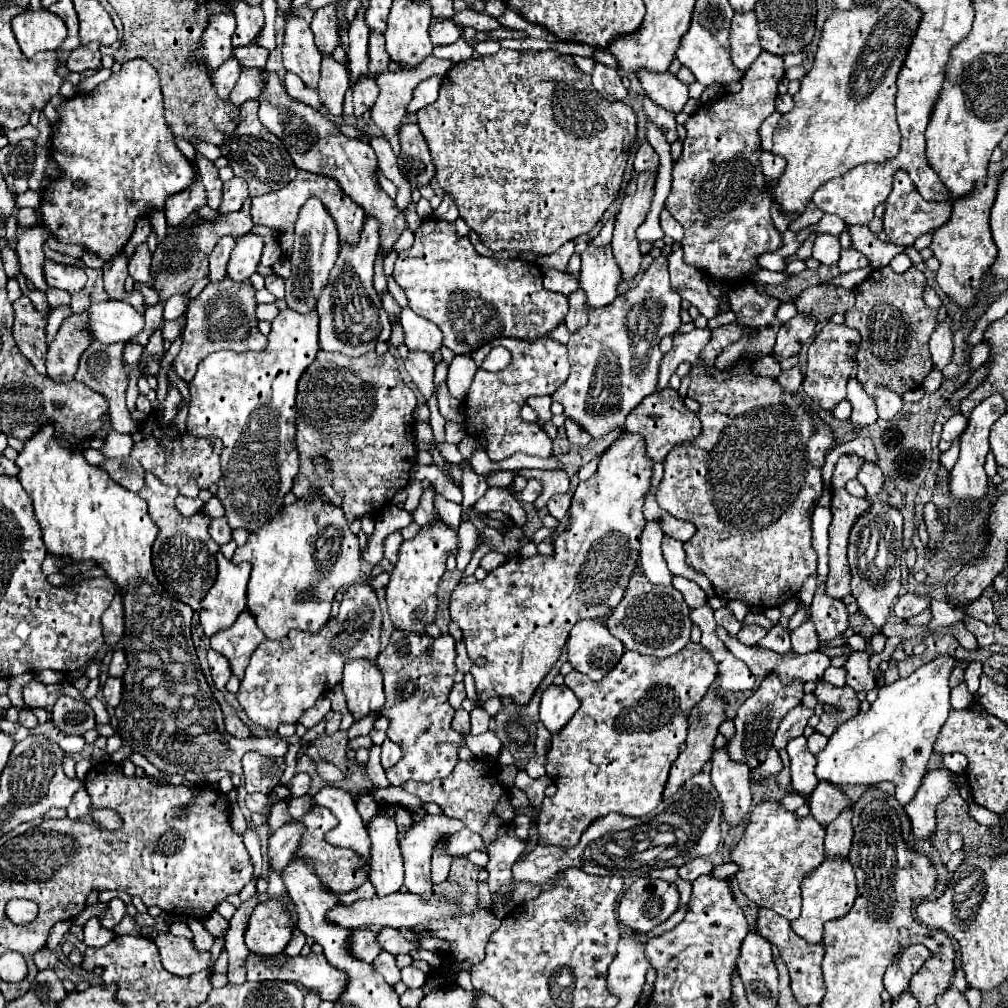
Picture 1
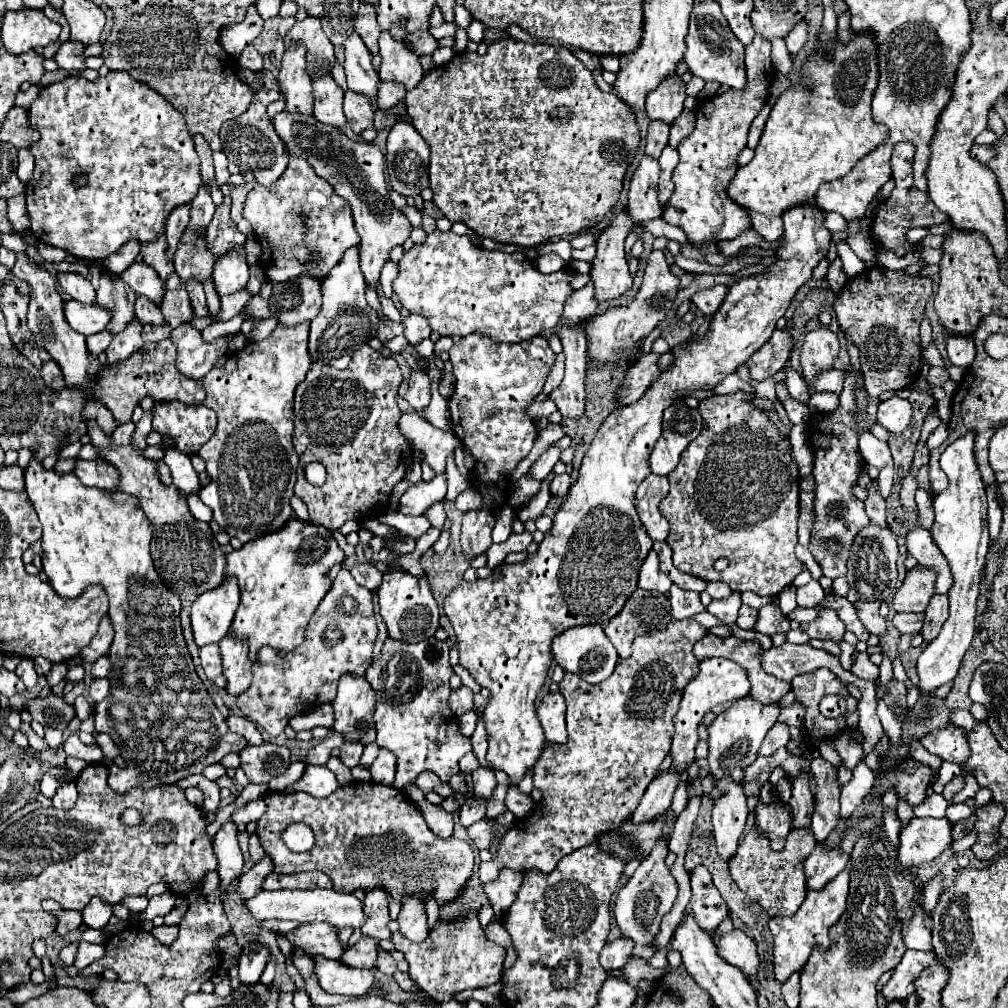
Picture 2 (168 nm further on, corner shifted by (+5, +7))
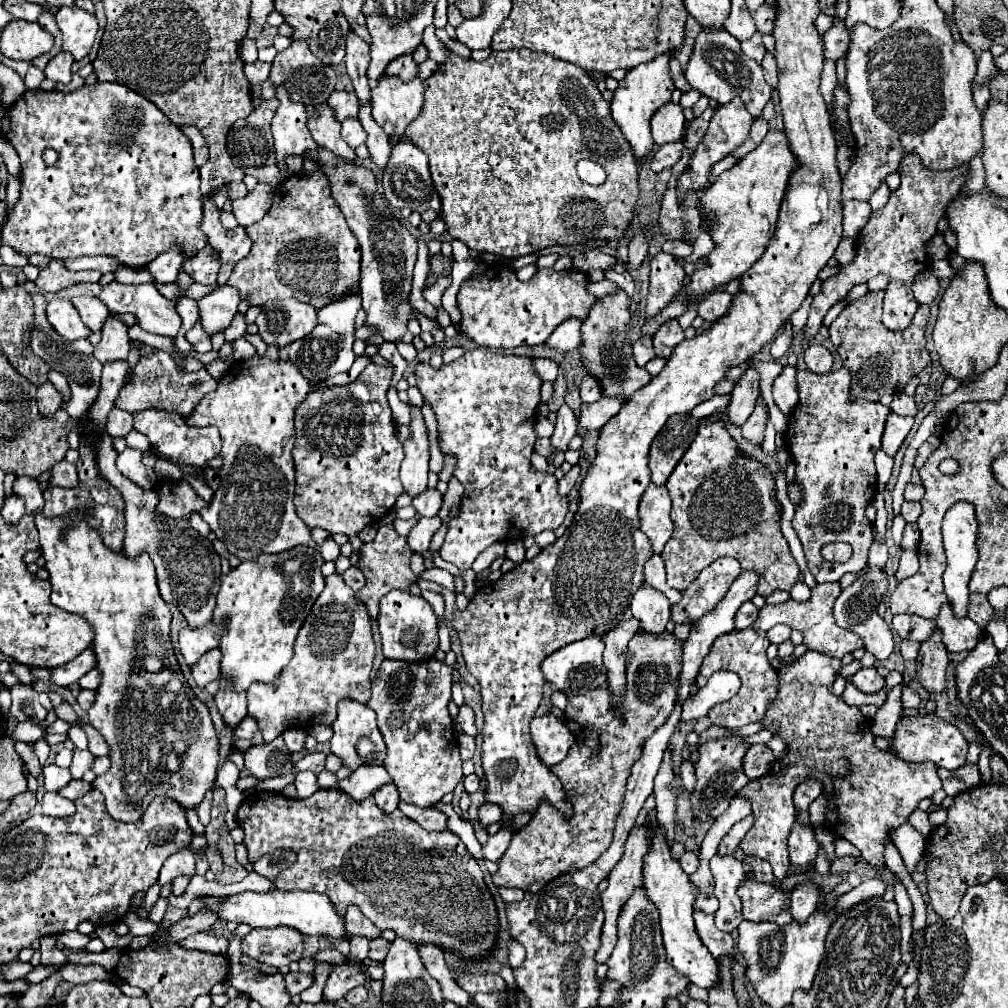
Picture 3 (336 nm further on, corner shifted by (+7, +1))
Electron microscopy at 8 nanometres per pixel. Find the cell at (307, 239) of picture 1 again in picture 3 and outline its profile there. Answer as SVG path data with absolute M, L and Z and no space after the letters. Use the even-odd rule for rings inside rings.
M296 299L266 303L256 317L258 335L266 345L286 347L298 339L304 339L318 325L316 309Z

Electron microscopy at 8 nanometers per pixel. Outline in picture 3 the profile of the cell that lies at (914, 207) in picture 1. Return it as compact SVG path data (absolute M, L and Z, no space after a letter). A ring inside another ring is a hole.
M906 155L898 169L902 181L896 191L890 193L888 203L872 211L868 223L860 231L858 253L852 263L840 265L840 271L822 283L822 291L814 297L810 307L810 317L804 329L806 339L814 339L822 327L822 319L828 309L844 299L850 289L858 283L868 283L872 277L884 273L888 277L888 287L884 295L884 327L890 331L902 331L912 323L912 317L918 309L918 301L912 295L914 277L930 267L926 253L926 243L936 235L936 225L944 215L946 207L954 201L960 187L968 179L968 167L958 167L950 171L932 171L926 169L918 157Z

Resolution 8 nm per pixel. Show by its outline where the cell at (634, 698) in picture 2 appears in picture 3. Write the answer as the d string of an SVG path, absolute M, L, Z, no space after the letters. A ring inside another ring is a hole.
M668 631L664 635L636 633L628 643L626 657L628 687L624 707L610 709L610 693L606 687L568 699L564 715L576 743L566 759L552 765L550 771L560 779L572 803L576 803L576 815L564 823L552 807L544 807L536 819L530 819L530 823L514 833L504 859L498 863L498 873L492 875L494 885L536 893L552 879L588 867L610 847L628 771L636 755L640 755L640 743L668 719L676 703L682 643Z

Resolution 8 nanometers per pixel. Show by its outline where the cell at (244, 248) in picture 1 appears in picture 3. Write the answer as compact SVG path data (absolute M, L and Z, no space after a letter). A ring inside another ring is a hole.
M218 285L210 295L202 297L198 301L198 307L204 333L214 335L224 331L232 323L238 311L238 303L240 295L232 285Z

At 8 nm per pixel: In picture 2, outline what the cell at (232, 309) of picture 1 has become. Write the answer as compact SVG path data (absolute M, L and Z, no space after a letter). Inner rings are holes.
M186 323L172 329L170 339L178 349L178 371L186 377L198 379L204 377L216 361L228 355L232 333L208 343L202 339L202 331L198 331L192 323Z

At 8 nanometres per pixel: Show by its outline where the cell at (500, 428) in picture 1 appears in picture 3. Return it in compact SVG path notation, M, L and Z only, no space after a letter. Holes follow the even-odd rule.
M478 347L474 351L466 351L460 359L442 365L440 369L434 369L428 363L418 363L414 375L424 403L434 409L440 451L444 457L456 457L454 477L464 485L460 513L448 523L448 533L444 545L440 547L440 557L456 565L460 571L466 571L472 567L474 559L496 541L524 539L528 535L536 537L546 529L556 531L564 523L570 503L564 495L558 493L558 479L550 473L534 471L530 463L530 455L536 443L532 423L536 421L542 385L538 373L532 367L532 359Z

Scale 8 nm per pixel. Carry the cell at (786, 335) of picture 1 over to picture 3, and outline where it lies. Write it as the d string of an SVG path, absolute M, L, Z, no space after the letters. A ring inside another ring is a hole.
M746 369L740 383L730 393L730 405L726 409L730 423L736 427L742 427L746 419L752 415L758 397L760 397L758 373L754 369Z

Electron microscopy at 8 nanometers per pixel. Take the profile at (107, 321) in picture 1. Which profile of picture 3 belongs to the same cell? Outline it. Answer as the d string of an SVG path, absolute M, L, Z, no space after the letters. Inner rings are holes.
M52 299L46 307L46 317L52 323L52 327L66 341L76 341L76 339L90 335L88 327L84 327L76 307L68 299Z

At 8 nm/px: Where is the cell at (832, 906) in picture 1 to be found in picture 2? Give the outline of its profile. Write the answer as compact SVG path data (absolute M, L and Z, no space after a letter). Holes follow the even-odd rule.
M840 871L838 877L828 881L828 885L822 887L820 891L808 889L802 907L792 917L770 919L768 927L774 935L774 973L780 983L784 983L790 977L790 973L806 965L814 945L828 945L828 929L830 929L828 925L834 925L834 921L838 921L838 917L846 909L848 881L850 881L848 871Z

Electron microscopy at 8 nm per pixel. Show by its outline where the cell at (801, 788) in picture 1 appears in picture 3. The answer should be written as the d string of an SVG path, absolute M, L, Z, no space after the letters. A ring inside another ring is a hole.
M796 821L796 827L792 829L788 839L788 849L792 865L814 865L818 857L818 843L814 839L814 831Z

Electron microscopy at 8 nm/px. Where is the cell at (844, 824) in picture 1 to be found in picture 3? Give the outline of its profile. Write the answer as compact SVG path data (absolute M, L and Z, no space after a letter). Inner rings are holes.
M804 883L804 885L798 885L792 895L790 895L790 913L792 913L792 919L796 923L806 923L806 919L816 911L818 907L818 899L820 899L820 891L814 883Z

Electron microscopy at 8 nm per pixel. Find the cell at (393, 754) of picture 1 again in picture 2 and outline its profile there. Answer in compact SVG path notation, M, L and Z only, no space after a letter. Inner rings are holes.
M380 749L376 761L370 765L372 779L382 785L392 785L394 781L394 769L396 769L396 757L388 749Z

